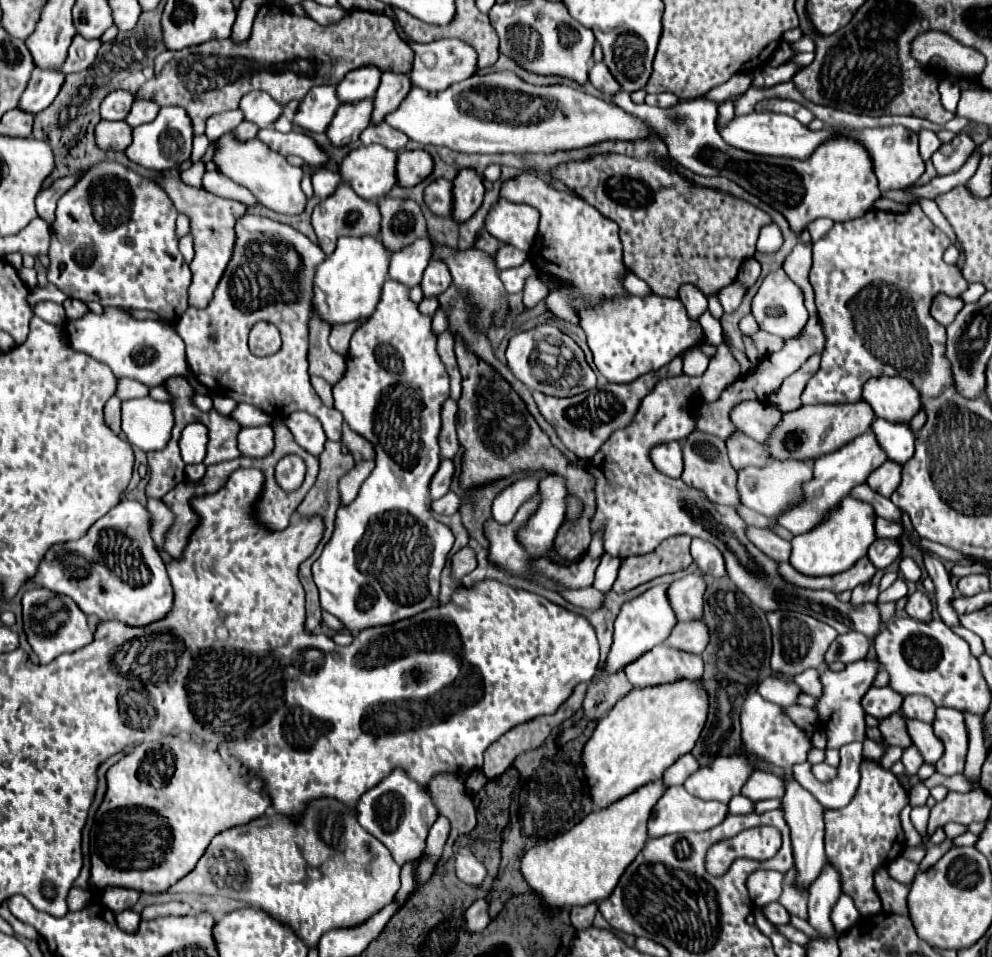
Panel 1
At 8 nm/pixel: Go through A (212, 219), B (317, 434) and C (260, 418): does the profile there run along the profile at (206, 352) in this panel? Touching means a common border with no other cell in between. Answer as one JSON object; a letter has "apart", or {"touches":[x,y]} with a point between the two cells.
{"A":{"touches":[225,266]},"B":{"touches":[311,415]},"C":{"touches":[258,407]}}

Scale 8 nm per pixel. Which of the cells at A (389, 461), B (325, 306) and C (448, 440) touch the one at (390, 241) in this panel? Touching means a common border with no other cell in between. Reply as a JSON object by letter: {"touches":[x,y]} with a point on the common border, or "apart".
{"A":"apart","B":{"touches":[384,245]},"C":"apart"}

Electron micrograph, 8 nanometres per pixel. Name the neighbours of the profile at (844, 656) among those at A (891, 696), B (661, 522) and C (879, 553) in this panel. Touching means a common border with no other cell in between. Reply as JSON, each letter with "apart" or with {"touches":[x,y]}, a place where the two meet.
{"A":"apart","B":{"touches":[857,631]},"C":"apart"}

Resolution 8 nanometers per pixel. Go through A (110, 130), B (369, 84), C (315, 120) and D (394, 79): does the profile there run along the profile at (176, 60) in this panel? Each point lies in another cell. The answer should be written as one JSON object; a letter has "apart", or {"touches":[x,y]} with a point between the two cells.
{"A":"apart","B":{"touches":[361,66]},"C":{"touches":[315,86]},"D":{"touches":[396,72]}}

